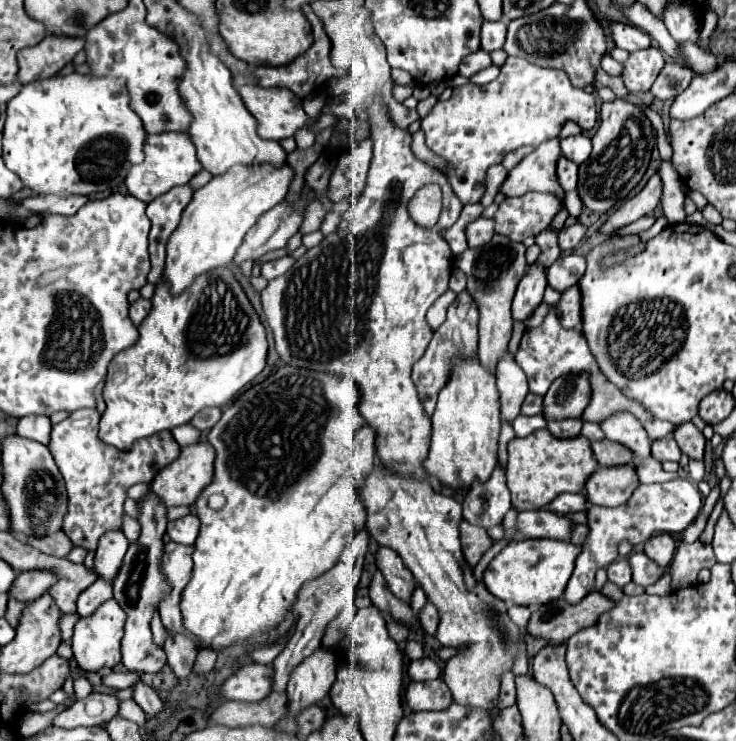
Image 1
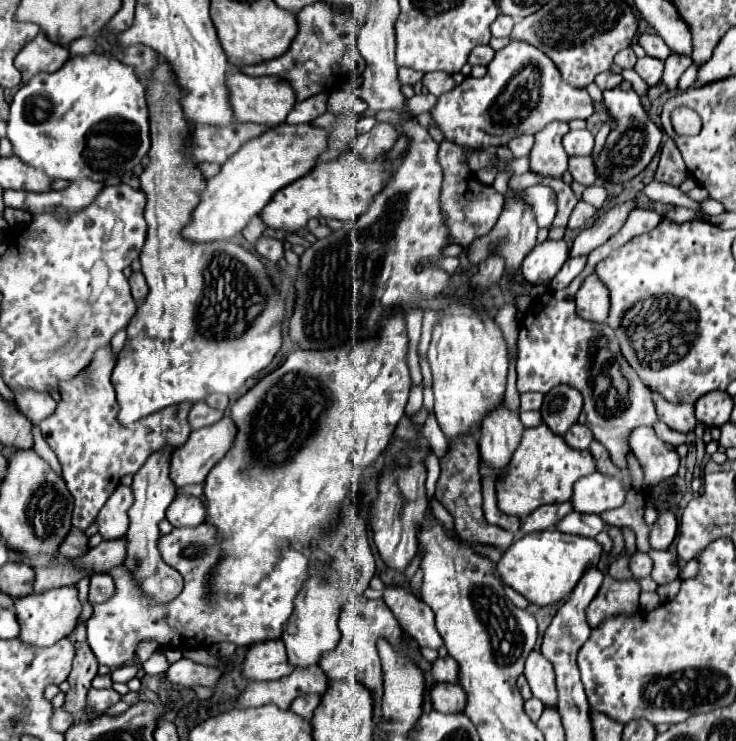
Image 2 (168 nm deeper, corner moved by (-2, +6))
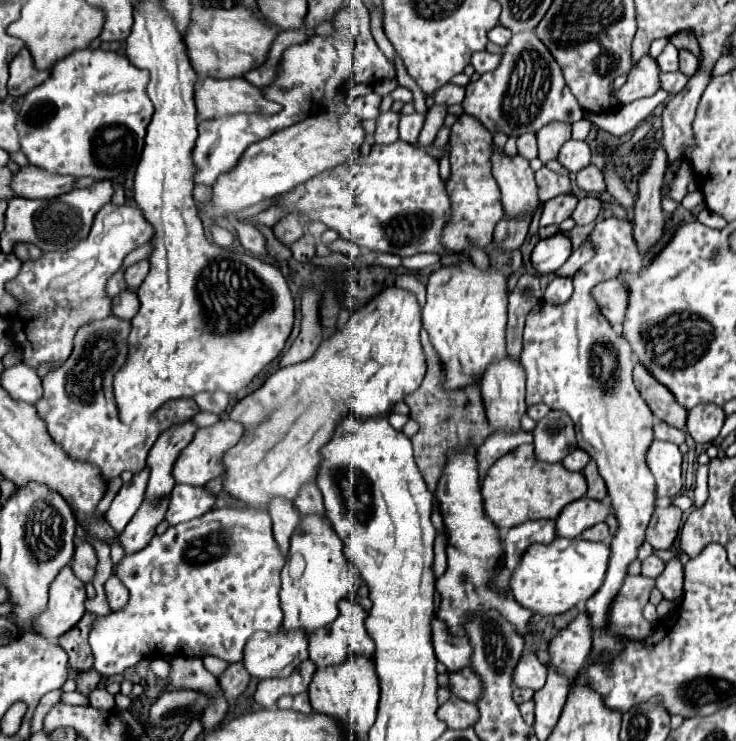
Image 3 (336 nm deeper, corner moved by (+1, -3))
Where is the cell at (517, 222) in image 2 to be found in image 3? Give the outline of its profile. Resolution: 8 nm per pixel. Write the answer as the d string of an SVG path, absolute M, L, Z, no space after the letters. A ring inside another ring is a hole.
M493 144L491 152L493 176L501 188L501 200L505 206L505 216L513 218L517 214L527 214L537 208L537 184L533 170L521 154L507 156L503 148Z

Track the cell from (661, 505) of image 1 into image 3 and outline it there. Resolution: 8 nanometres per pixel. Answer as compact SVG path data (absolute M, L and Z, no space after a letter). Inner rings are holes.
M581 612L565 630L561 630L551 646L549 646L549 660L565 672L569 680L577 676L577 672L583 668L583 664L589 658L591 652L591 622L585 612Z

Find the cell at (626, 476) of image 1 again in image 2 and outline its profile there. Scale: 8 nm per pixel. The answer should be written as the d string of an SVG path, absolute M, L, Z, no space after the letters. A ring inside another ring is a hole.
M594 471L576 481L570 501L578 513L602 513L620 507L626 501L626 493L628 491L620 479Z

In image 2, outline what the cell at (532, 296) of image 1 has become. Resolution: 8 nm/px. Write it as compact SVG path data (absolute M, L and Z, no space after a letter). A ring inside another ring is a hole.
M544 241L536 245L522 263L522 275L530 285L546 285L556 277L564 261L568 259L568 247L560 241Z

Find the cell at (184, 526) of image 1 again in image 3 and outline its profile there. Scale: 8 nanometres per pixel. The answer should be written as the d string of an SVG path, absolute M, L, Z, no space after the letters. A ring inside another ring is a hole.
M177 484L171 492L169 510L167 510L167 522L171 526L179 522L187 522L193 518L199 518L201 514L209 512L215 504L215 494L207 490L205 486L193 488L189 484Z

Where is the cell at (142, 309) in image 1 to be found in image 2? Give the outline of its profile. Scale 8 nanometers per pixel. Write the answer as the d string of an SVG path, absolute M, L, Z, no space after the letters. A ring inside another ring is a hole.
M134 273L130 277L130 289L132 289L134 301L140 305L146 299L146 295L148 295L148 285L146 285L146 279L144 279L142 273Z

